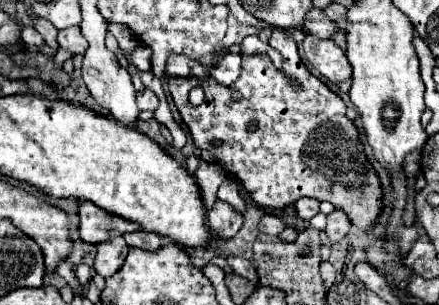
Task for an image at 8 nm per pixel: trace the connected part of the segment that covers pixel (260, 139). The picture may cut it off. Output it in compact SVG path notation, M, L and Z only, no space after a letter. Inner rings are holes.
M276 29L268 45L282 53L284 57L282 67L276 69L266 53L256 53L256 55L242 53L242 73L234 81L234 89L242 93L240 101L232 101L228 87L218 85L212 77L206 79L168 77L170 95L180 111L182 121L190 129L194 145L198 149L210 151L214 159L222 165L222 171L226 175L234 175L258 207L284 209L286 205L296 203L302 197L312 197L318 201L330 201L334 207L342 209L348 215L352 225L356 225L362 231L370 231L376 225L380 211L384 207L382 185L378 187L378 173L374 171L374 167L364 155L364 145L360 143L356 125L346 117L344 101L306 69L306 65L298 55L298 47L292 39L292 33L284 33ZM290 79L300 85L300 91L296 91L290 85ZM198 85L206 91L206 99L200 107L194 107L188 101L188 93L192 87Z

